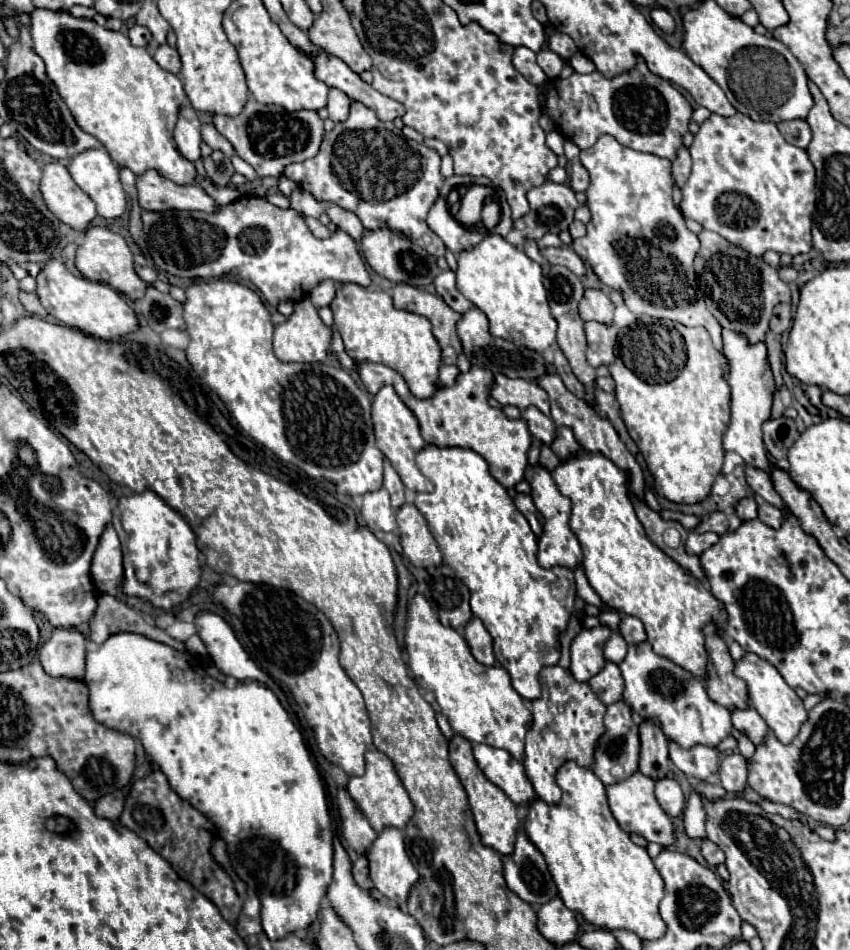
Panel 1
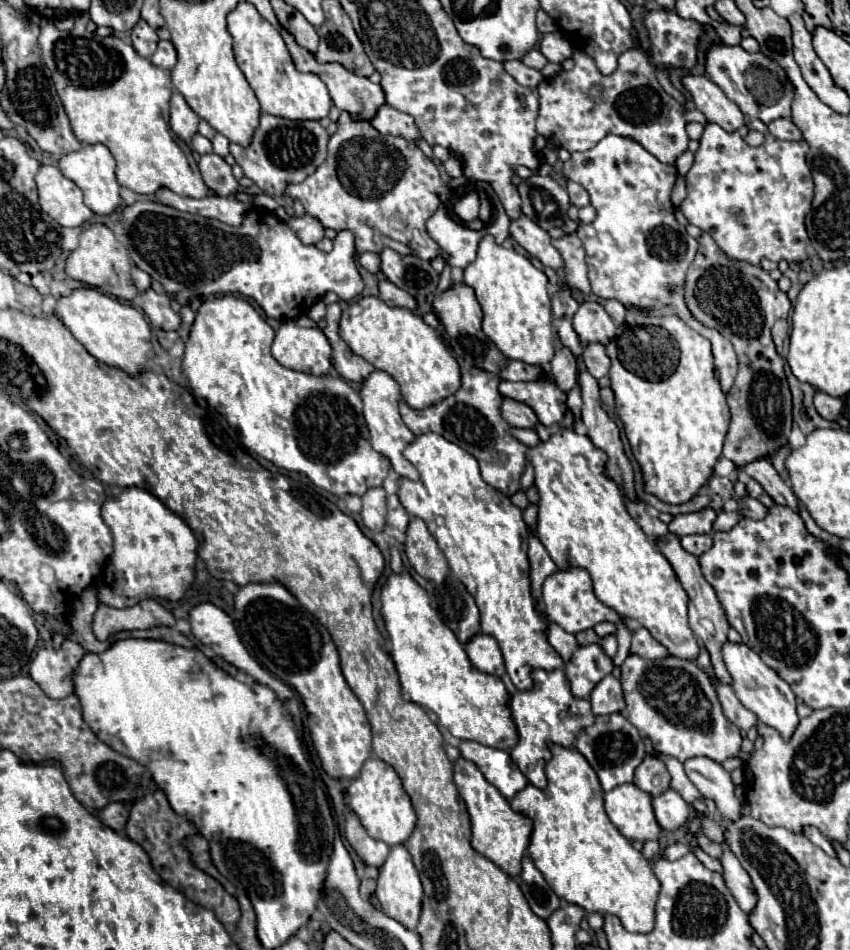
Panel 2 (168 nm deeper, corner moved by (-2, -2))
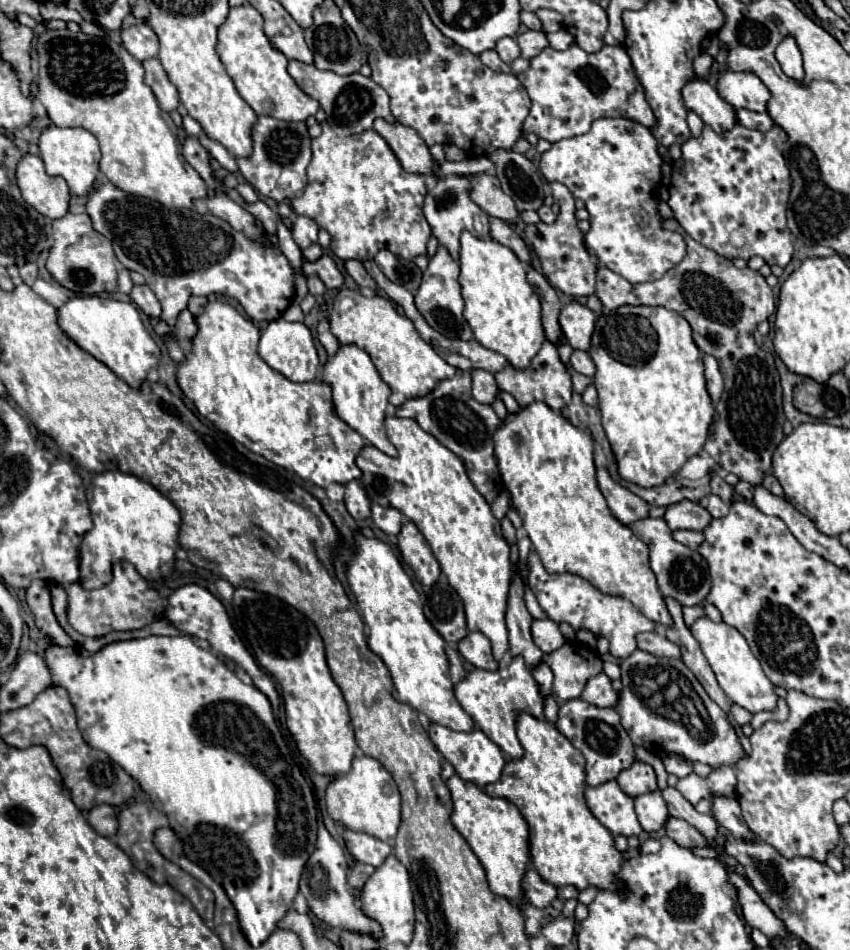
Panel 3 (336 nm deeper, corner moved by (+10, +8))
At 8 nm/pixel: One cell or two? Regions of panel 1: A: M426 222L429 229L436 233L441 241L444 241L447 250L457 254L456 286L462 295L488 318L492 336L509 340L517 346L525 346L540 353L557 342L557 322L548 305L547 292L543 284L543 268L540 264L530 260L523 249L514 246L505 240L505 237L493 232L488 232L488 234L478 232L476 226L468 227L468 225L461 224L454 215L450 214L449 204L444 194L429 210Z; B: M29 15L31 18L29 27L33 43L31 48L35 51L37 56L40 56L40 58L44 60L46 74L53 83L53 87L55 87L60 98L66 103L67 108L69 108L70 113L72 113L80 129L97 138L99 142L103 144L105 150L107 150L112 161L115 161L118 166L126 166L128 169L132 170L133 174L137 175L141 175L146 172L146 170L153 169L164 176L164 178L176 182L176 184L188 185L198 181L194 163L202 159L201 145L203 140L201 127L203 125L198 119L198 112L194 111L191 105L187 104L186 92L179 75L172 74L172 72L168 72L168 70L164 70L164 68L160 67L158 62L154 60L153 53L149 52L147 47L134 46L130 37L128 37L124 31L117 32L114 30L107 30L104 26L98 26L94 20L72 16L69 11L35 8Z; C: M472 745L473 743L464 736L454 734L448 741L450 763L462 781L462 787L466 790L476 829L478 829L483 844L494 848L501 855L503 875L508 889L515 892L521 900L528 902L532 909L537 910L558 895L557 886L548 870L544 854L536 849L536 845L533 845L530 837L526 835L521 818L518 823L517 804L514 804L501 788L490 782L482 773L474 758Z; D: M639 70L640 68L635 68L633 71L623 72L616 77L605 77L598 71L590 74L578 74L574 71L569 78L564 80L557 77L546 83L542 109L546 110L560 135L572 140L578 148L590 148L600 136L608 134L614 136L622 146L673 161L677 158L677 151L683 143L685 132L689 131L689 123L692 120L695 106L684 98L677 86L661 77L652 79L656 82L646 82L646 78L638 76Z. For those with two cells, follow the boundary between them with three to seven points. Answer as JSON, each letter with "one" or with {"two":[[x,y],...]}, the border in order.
{"A":{"two":[[486,234],[478,243],[469,249],[463,249],[457,254]]},"B":{"two":[[186,104],[179,110],[173,130],[173,140],[177,149],[193,163]]},"C":{"two":[[521,825],[516,831],[512,851],[501,855]]},"D":"one"}

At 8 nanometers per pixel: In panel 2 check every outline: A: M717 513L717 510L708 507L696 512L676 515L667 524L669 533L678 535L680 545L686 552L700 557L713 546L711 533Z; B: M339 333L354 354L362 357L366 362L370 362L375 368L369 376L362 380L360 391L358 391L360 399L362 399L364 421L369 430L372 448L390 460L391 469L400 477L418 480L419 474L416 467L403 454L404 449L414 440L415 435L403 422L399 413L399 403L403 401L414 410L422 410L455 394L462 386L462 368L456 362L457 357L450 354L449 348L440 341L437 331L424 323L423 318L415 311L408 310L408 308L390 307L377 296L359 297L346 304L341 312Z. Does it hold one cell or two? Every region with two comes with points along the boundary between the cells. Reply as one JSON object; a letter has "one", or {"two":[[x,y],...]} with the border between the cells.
{"A":{"two":[[710,534],[694,533],[683,535],[680,538]]},"B":{"two":[[375,369],[385,371],[398,384],[402,400]]}}

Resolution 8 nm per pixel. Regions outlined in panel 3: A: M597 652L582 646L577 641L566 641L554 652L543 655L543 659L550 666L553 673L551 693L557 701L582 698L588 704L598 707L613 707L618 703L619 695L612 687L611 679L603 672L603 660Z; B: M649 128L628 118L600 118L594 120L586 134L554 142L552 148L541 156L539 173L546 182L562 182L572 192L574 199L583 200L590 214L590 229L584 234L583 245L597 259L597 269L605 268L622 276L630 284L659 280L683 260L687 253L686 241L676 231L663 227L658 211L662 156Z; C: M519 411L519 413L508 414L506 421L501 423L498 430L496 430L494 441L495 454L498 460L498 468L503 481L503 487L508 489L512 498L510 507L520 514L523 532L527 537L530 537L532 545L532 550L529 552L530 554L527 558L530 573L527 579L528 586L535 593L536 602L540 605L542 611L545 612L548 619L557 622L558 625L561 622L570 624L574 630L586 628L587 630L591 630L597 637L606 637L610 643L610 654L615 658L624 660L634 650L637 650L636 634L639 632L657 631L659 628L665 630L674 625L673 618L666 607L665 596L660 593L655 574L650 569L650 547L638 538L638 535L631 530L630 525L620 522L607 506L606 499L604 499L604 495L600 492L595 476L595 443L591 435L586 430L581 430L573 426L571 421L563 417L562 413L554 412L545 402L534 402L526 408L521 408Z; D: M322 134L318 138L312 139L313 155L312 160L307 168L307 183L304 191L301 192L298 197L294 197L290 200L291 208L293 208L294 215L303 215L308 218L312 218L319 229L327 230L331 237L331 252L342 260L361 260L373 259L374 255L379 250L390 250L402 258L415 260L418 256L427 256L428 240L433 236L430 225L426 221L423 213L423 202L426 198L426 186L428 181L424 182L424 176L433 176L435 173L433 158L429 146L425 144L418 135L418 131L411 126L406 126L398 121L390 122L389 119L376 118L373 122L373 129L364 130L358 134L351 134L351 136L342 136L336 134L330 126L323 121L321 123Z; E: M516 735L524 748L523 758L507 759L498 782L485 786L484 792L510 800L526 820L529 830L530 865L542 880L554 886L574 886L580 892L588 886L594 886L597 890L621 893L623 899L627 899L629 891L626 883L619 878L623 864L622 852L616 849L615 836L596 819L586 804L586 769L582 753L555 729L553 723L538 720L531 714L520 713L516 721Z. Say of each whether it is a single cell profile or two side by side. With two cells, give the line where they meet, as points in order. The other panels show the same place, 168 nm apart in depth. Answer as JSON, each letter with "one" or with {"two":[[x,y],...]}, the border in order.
{"A":{"two":[[602,671],[596,673],[583,686],[580,697]]},"B":"one","C":{"two":[[532,549],[548,571],[575,573],[603,593],[625,597],[658,628]]},"D":{"two":[[372,129],[385,140],[406,170],[422,174]]},"E":"one"}

